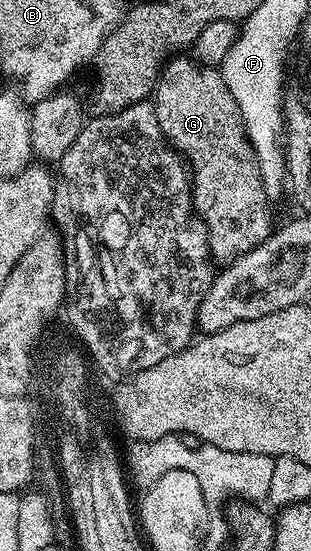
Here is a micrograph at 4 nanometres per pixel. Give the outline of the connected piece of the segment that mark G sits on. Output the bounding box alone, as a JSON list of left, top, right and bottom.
[154,55,274,263]

